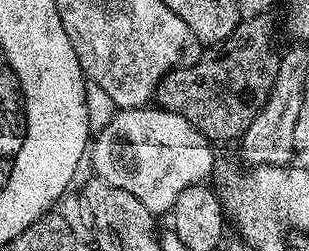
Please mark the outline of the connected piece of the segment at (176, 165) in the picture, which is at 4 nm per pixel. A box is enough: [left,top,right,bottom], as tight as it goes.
[90,105,213,217]

